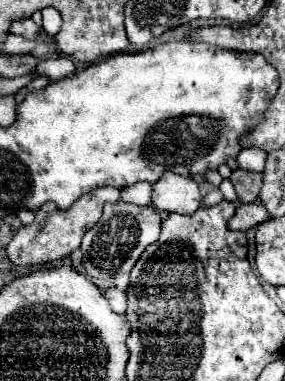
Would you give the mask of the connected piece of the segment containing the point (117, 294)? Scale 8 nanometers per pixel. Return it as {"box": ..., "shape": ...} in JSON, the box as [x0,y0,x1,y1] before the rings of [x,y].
{"box":[108,290,126,314],"shape":[[[110,290],[112,294],[110,296],[114,296],[114,298],[108,298],[108,302],[110,302],[110,306],[112,306],[112,310],[116,310],[118,314],[124,314],[126,312],[126,292],[122,292],[122,290]]]}

